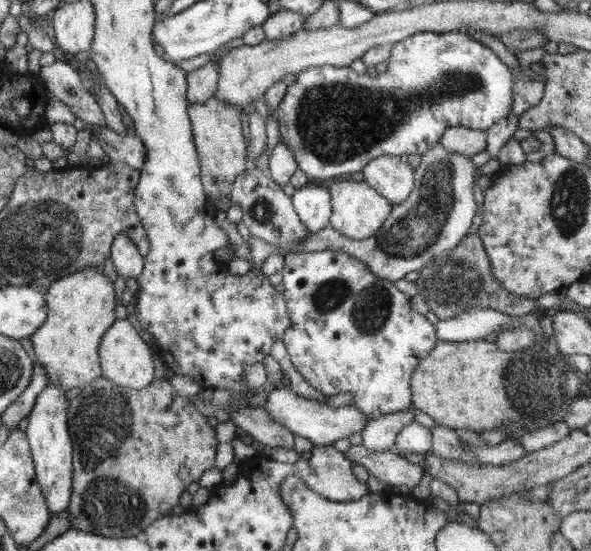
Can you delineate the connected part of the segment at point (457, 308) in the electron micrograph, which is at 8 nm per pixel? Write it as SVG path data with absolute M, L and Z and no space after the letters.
M477 234L467 235L457 248L449 252L449 256L435 258L421 268L419 278L414 283L418 294L425 295L429 310L433 310L439 320L453 318L473 308L493 309L515 318L539 309L535 306L535 300L514 296L501 286L501 282L497 282L481 237Z

